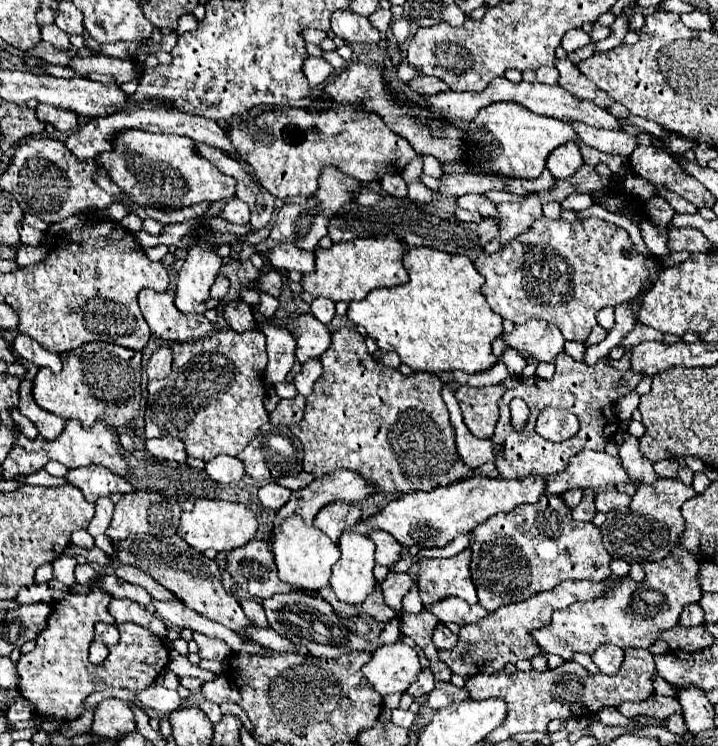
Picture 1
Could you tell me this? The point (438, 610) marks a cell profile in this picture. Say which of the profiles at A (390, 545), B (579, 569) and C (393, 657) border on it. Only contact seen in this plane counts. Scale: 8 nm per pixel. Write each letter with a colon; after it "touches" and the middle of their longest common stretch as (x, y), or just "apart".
A: apart
B: touches (483, 607)
C: apart

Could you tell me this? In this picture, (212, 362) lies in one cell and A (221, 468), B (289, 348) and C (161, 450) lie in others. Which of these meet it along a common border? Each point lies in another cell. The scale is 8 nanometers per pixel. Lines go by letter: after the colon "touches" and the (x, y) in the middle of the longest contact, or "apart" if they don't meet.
A: touches (220, 455)
B: touches (266, 355)
C: touches (173, 437)

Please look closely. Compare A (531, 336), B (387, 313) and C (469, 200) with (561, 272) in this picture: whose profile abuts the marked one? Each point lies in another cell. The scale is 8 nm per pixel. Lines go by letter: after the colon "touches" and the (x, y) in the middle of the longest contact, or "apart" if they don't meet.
A: touches (547, 321)
B: touches (483, 294)
C: apart

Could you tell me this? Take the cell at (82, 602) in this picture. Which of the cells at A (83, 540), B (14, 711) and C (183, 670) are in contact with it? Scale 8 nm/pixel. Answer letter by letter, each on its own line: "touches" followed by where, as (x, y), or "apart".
A: apart
B: touches (30, 702)
C: touches (168, 658)

